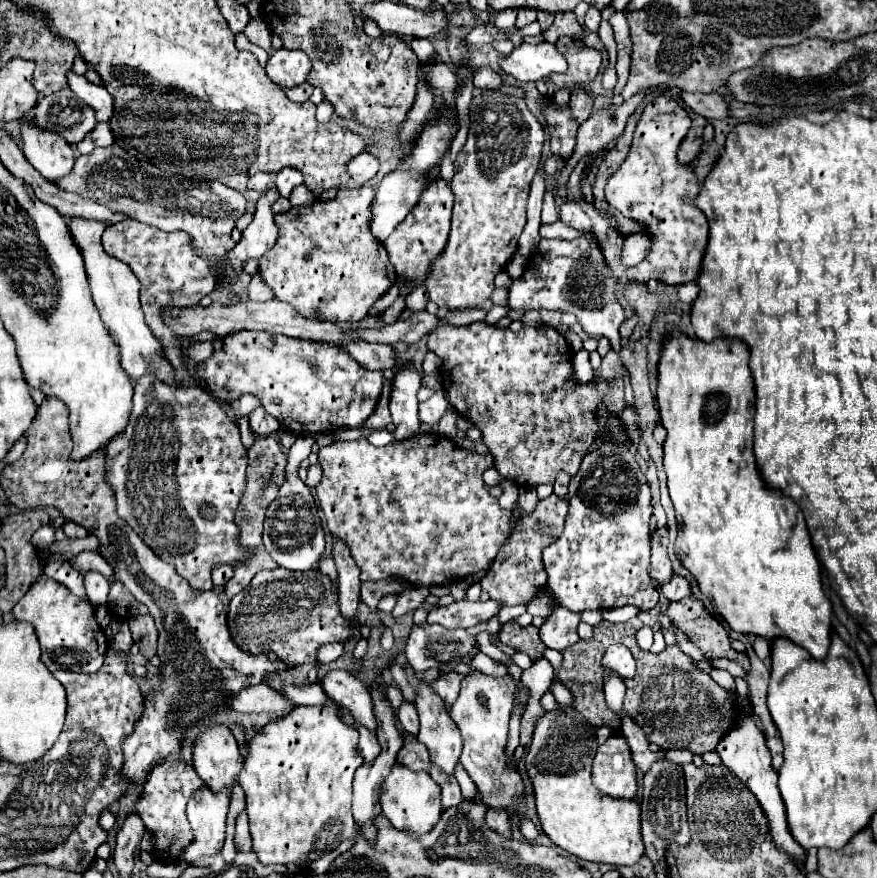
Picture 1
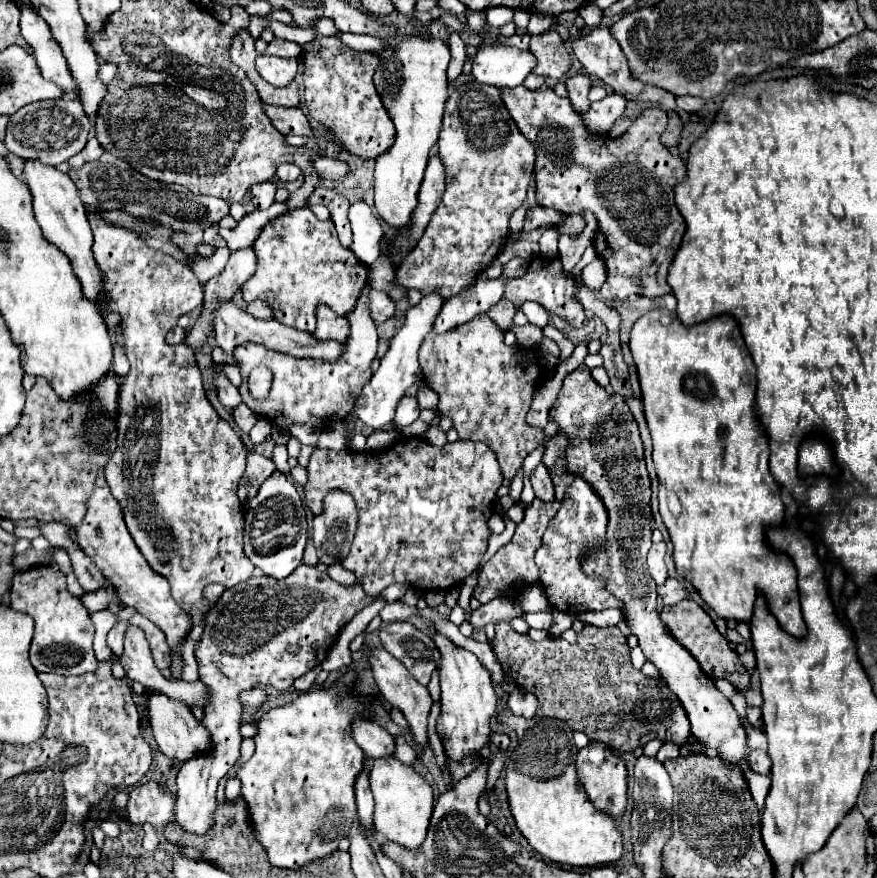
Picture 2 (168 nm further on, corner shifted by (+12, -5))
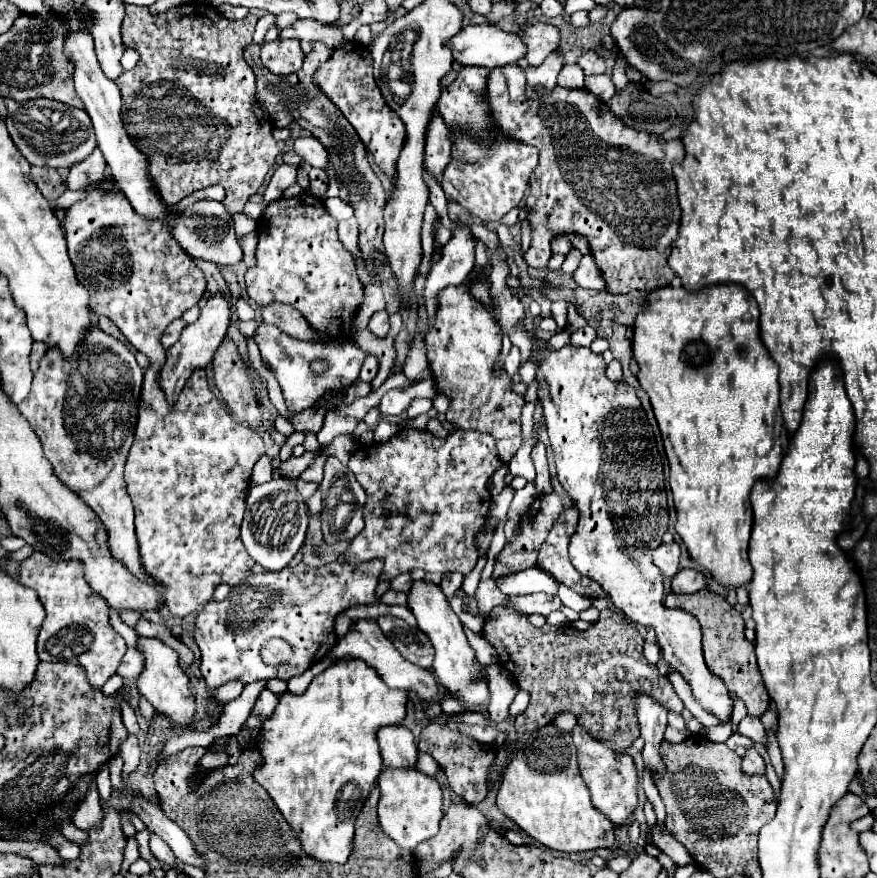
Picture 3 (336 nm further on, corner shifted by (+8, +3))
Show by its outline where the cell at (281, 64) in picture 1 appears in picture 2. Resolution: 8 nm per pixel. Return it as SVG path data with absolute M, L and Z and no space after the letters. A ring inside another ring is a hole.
M271 55L257 57L257 71L259 75L273 87L285 87L295 79L297 73L297 59L283 59Z

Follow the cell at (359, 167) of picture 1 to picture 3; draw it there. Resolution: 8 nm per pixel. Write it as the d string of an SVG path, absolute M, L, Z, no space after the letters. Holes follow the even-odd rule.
M299 137L293 143L293 151L307 163L311 163L313 167L325 167L327 155L325 155L325 147L315 139L315 137Z

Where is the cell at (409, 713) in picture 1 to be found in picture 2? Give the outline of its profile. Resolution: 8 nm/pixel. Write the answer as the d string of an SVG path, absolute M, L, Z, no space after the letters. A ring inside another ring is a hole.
M403 733L395 735L395 757L397 757L399 761L403 761L405 765L411 765L411 763L415 761L415 757L417 757L415 749L409 747L409 743L405 741L405 735L403 735Z

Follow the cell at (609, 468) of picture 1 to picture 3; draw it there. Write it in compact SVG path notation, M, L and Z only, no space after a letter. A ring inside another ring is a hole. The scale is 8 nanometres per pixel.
M574 506L559 515L545 543L541 545L537 567L576 593L589 598L605 598L607 593L603 588L596 581L581 575L569 558L570 537L575 532L578 520L579 511Z

